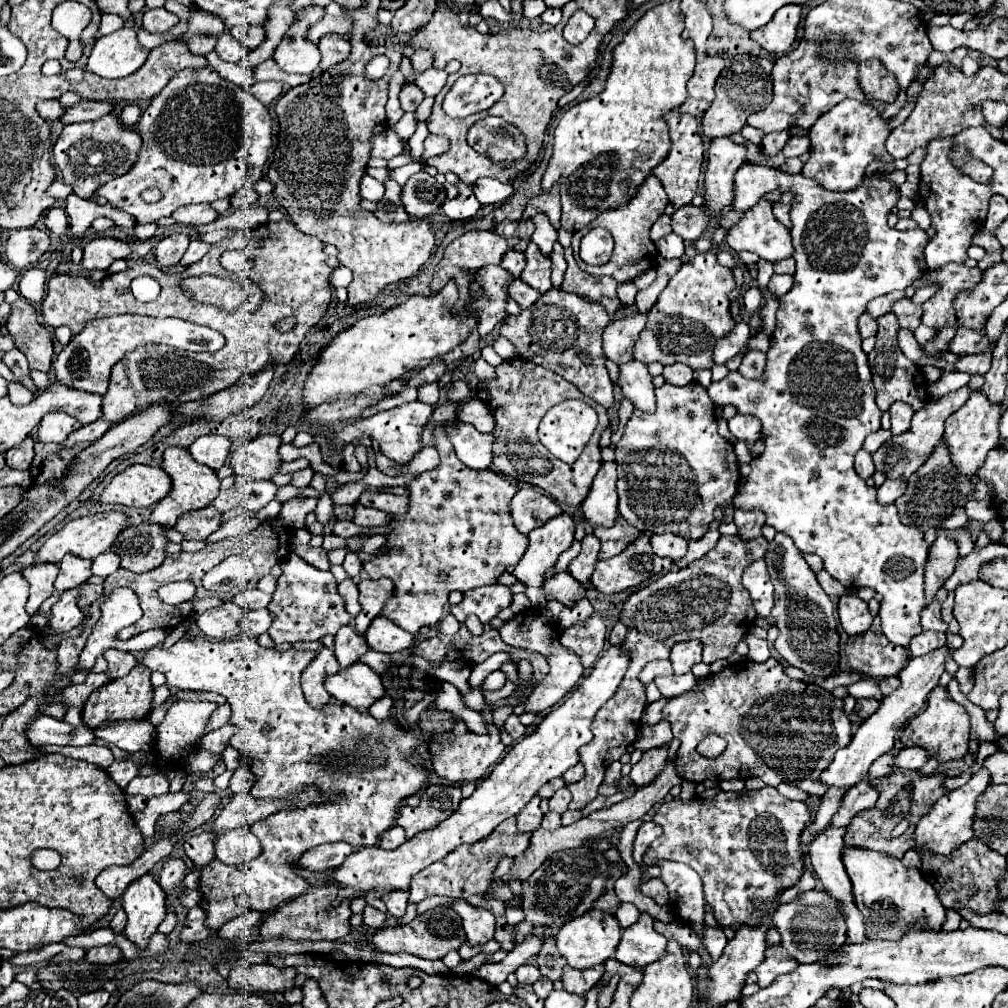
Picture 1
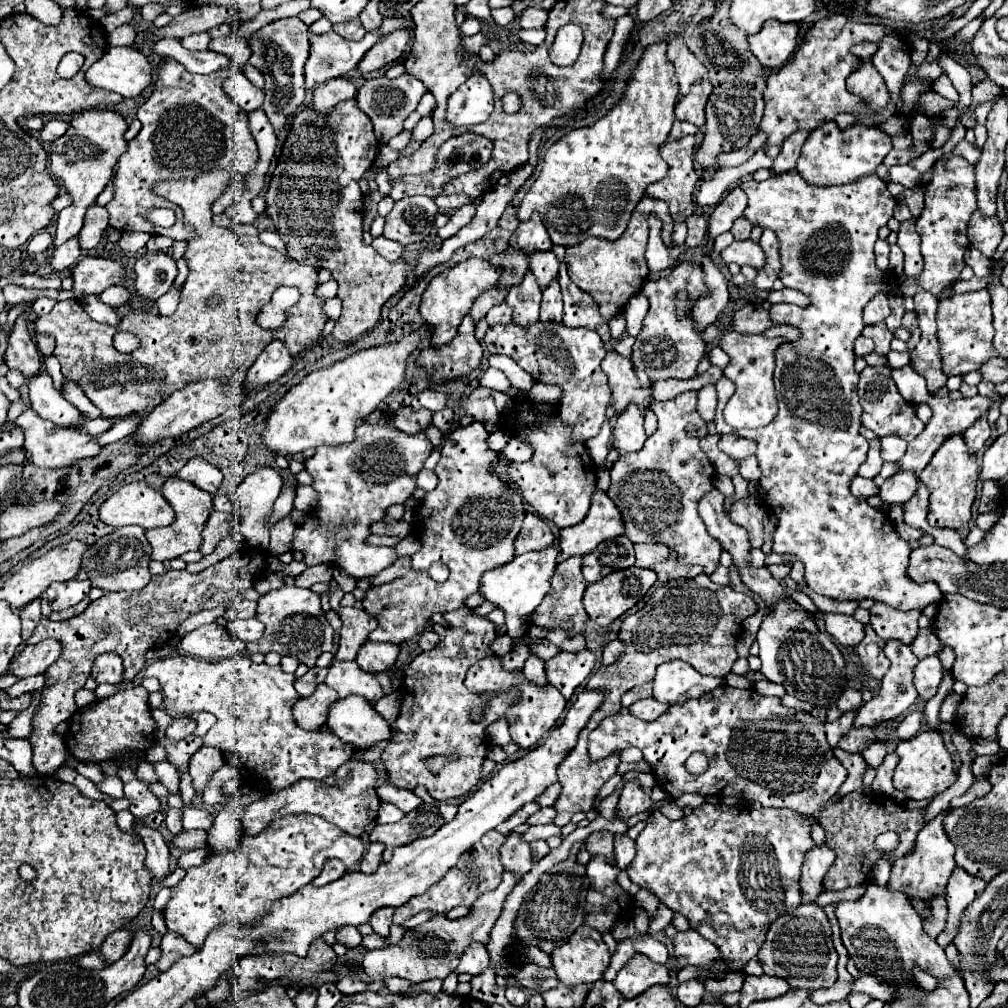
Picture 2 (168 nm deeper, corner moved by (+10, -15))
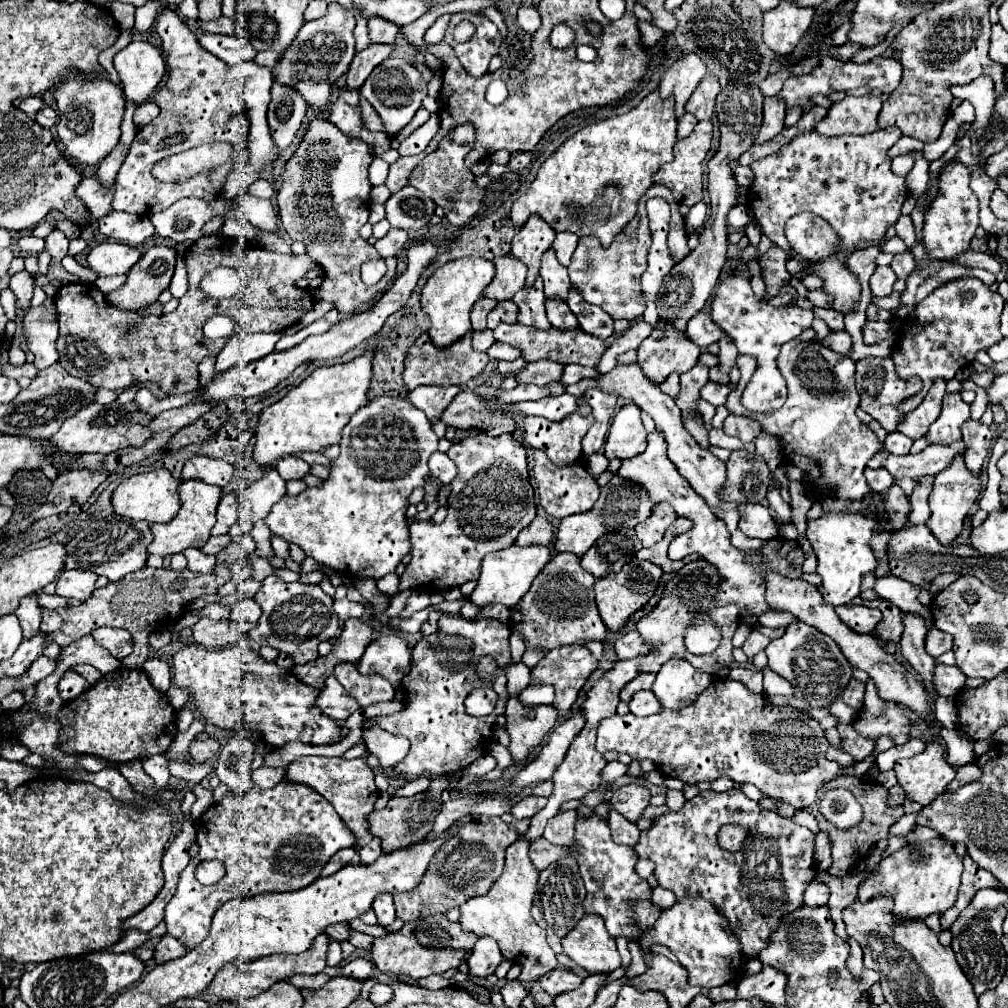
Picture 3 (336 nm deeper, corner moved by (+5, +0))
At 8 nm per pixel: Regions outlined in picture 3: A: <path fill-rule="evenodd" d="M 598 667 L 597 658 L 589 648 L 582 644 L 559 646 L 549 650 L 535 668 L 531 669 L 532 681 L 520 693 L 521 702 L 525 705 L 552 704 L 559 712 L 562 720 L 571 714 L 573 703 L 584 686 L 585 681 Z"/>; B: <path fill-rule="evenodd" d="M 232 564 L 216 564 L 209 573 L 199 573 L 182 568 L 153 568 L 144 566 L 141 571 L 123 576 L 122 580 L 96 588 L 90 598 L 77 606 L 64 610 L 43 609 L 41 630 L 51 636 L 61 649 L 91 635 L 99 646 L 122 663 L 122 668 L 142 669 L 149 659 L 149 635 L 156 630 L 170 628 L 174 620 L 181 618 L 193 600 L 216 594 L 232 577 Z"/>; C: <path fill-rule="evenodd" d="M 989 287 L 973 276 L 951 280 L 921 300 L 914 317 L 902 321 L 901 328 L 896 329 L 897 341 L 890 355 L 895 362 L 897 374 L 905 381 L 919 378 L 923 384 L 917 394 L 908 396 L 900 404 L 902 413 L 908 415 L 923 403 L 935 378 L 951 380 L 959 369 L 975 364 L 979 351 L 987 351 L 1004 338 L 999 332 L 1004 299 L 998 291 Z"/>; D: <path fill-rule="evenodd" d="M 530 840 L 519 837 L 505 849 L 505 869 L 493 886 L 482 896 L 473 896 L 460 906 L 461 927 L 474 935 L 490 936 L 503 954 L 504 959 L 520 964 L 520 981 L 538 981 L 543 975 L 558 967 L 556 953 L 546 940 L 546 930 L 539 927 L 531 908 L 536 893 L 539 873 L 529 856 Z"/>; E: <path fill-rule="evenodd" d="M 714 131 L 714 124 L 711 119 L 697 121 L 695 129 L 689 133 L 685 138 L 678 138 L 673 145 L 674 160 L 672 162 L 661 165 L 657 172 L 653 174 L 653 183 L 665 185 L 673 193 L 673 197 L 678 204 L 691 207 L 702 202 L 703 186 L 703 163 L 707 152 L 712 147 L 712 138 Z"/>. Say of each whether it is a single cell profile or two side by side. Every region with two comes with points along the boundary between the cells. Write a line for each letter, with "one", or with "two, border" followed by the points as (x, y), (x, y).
A: two, border (533, 680), (549, 683), (553, 687), (554, 699), (552, 702)
B: two, border (89, 634), (100, 626), (126, 629), (131, 636), (132, 649), (121, 662)
C: one
D: one
E: one

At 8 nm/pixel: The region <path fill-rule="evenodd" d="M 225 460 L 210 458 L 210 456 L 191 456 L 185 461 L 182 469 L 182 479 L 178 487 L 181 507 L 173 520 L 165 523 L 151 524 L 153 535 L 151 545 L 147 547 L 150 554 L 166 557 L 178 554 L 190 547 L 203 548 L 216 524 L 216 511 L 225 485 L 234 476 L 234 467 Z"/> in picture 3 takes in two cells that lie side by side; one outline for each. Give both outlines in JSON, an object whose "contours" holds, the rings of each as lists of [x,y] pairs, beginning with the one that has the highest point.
{"contours":[[[[195,454],[185,461],[182,479],[201,480],[210,485],[220,486],[223,490],[234,476],[234,467],[231,465],[225,460]]],[[[181,479],[178,487],[181,502],[179,512],[169,522],[150,525],[153,541],[147,547],[148,553],[166,557],[178,554],[178,552],[183,553],[190,547],[203,548],[216,524],[216,511],[222,491],[220,486],[210,485],[201,480]]]]}

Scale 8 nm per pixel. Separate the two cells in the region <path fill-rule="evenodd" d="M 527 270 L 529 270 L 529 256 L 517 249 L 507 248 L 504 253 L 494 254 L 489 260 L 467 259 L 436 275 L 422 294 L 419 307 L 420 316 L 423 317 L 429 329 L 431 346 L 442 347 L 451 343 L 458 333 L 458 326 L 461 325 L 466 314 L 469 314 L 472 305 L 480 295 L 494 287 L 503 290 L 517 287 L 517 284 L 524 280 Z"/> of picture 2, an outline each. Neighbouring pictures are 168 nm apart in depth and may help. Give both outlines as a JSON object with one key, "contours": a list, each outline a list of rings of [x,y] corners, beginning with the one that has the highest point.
{"contours":[[[[507,248],[502,254],[494,254],[489,258],[489,263],[502,271],[498,287],[503,290],[517,287],[529,270],[529,256],[513,248]]],[[[471,258],[456,264],[451,269],[446,269],[428,283],[421,297],[419,313],[427,323],[432,347],[442,347],[454,340],[458,326],[466,314],[469,314],[476,299],[499,286],[501,272],[499,268],[492,266],[489,260]]]]}

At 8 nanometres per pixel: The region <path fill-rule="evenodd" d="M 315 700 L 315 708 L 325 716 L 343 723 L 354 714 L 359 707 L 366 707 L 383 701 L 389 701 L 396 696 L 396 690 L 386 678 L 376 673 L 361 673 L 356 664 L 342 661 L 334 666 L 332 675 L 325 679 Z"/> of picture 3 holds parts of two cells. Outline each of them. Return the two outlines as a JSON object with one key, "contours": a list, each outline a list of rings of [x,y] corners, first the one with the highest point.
{"contours":[[[[338,662],[332,675],[349,695],[357,699],[360,707],[389,701],[396,696],[389,680],[376,673],[361,673],[352,662]]],[[[333,675],[325,679],[320,690],[315,708],[335,721],[343,723],[360,707],[357,699],[349,695]]]]}

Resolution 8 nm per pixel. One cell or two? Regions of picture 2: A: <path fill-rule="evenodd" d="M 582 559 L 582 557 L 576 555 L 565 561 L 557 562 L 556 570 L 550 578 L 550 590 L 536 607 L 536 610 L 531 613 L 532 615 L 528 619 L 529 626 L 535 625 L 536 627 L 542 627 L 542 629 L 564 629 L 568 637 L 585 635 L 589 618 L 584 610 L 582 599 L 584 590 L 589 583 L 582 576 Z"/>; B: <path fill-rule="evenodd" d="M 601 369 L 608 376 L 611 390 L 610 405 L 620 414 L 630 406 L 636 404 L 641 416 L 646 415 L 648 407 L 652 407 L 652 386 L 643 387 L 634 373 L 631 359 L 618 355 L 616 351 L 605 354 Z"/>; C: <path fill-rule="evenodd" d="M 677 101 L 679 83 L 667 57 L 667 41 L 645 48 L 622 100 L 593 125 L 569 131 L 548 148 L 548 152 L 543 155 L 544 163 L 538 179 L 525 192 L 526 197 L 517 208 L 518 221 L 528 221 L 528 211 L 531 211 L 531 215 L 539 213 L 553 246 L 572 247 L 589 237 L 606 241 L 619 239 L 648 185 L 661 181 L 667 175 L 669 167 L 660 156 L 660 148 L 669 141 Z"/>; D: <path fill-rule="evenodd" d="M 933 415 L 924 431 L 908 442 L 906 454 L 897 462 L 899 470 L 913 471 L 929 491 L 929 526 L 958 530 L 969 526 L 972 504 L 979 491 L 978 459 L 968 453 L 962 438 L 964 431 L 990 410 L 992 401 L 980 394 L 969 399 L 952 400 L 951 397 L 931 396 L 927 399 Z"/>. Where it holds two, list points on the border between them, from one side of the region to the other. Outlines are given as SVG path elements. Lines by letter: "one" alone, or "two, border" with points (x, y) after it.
A: one
B: one
C: one
D: two, border (961, 434), (954, 433), (950, 435), (933, 453), (927, 465), (919, 473), (919, 476)

